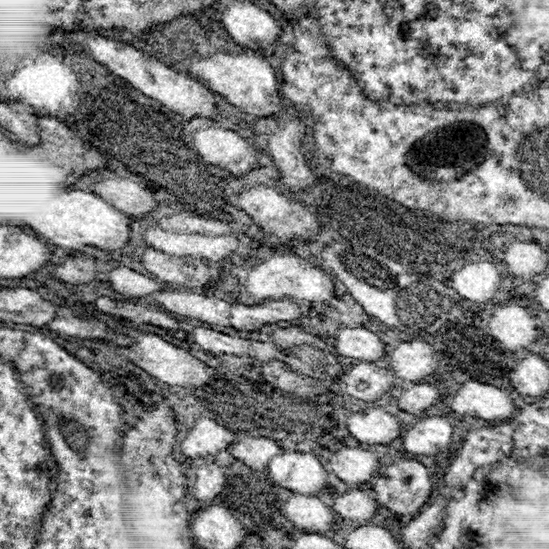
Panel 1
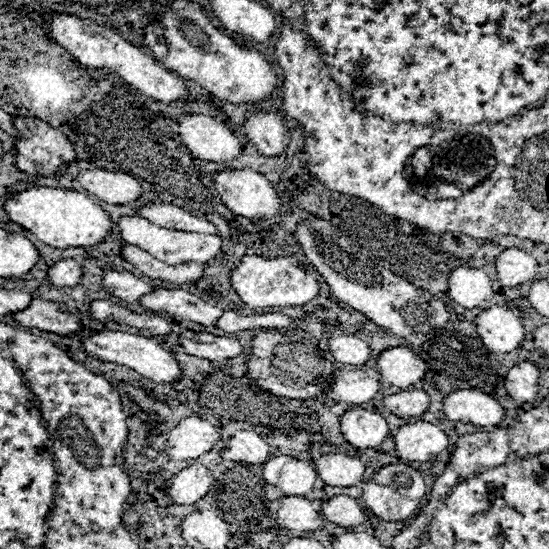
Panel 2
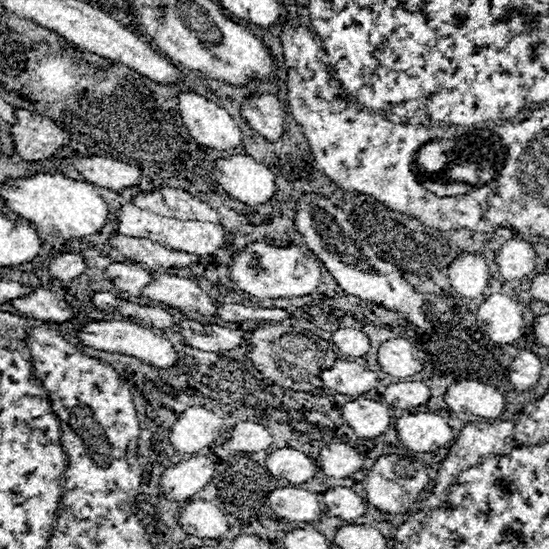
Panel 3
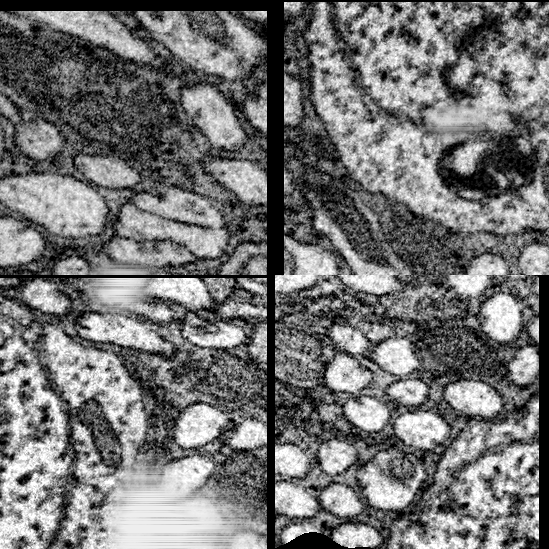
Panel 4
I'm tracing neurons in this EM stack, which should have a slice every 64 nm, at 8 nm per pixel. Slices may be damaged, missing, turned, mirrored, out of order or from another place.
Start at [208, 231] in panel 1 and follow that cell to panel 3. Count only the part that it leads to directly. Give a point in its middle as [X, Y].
[171, 203]

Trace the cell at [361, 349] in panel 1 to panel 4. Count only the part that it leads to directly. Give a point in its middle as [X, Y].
[350, 339]

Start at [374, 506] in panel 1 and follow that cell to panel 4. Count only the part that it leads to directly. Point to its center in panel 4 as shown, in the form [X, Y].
[339, 500]

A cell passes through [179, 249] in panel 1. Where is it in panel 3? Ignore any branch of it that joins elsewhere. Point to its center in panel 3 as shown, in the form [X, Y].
[201, 239]

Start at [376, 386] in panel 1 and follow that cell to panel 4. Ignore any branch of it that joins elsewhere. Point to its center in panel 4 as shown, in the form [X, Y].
[345, 375]

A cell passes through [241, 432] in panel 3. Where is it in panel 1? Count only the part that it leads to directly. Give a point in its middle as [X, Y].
[257, 453]

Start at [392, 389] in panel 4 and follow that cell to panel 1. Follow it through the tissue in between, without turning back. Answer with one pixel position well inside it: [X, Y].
[421, 398]

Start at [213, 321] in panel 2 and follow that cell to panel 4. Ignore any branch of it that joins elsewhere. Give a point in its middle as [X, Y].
[169, 282]

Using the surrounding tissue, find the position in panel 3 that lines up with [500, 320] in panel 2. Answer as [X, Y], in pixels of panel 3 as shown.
[508, 314]

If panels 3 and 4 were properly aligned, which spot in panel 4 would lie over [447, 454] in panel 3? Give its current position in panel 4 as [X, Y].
[450, 455]

